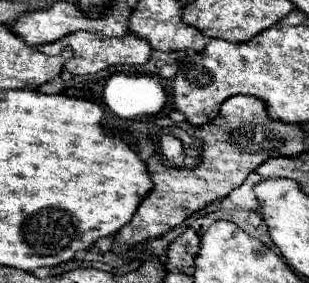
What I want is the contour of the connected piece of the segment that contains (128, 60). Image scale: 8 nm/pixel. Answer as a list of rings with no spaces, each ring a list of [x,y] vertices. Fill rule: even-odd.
[[[81,30],[81,32],[69,34],[65,38],[61,38],[61,40],[37,46],[39,52],[49,54],[49,56],[61,54],[65,48],[73,50],[73,56],[65,62],[65,68],[71,74],[95,74],[99,70],[105,70],[105,68],[117,66],[117,64],[145,64],[149,60],[149,54],[151,54],[149,42],[145,42],[145,38],[141,38],[141,36],[133,34],[133,32],[127,32],[123,38],[101,38],[95,32],[83,32]]]

